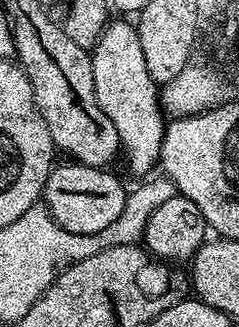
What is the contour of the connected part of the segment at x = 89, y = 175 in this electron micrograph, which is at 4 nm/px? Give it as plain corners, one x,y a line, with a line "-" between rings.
68,161
65,167
53,166
42,196
43,206
47,207
53,221
70,233
83,235
98,233
98,229
106,229
110,221
118,221
126,205
128,191
120,184
119,177
110,172
102,167
87,167
75,161

